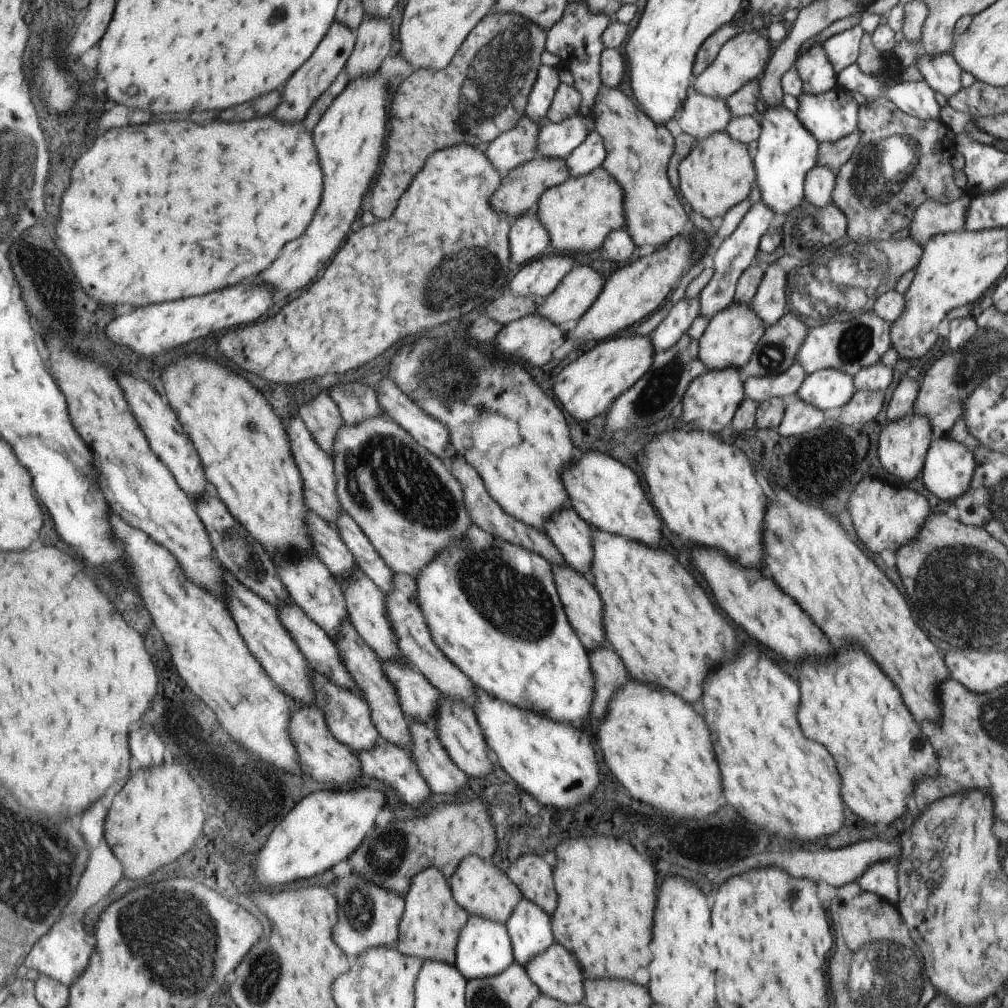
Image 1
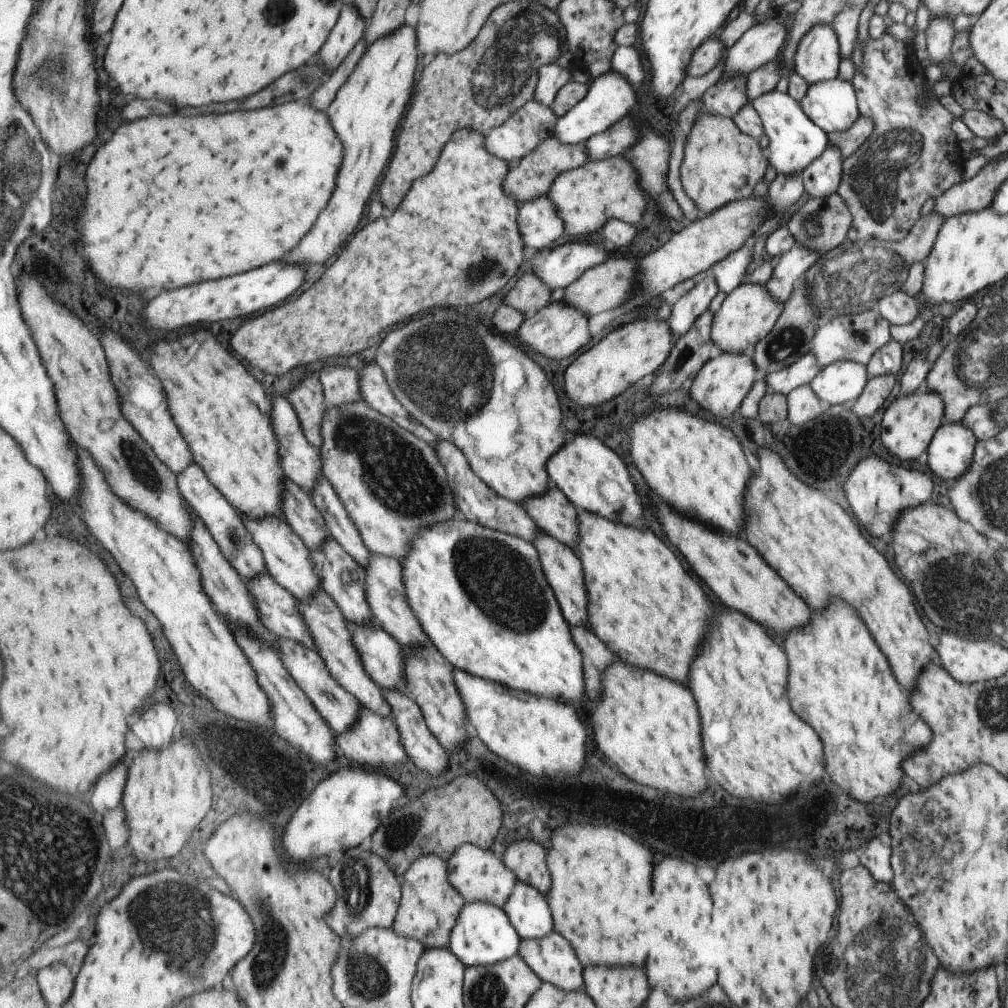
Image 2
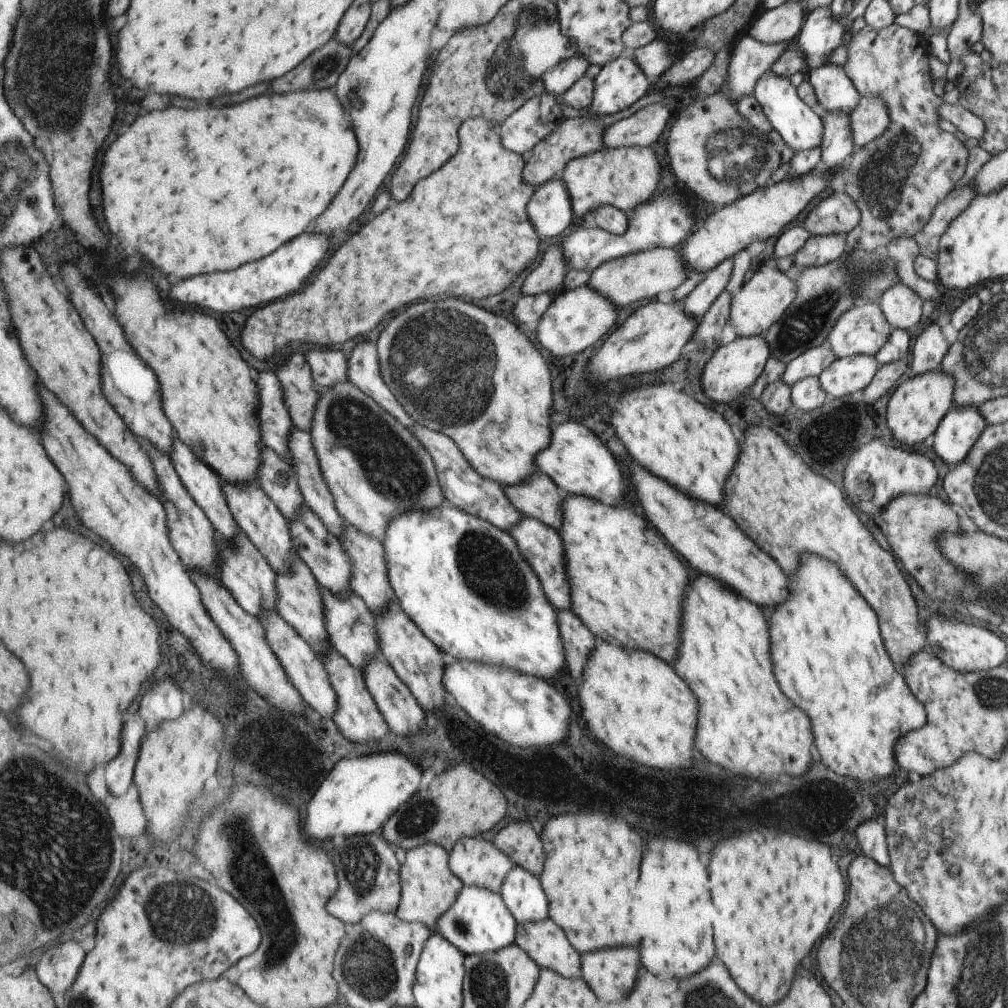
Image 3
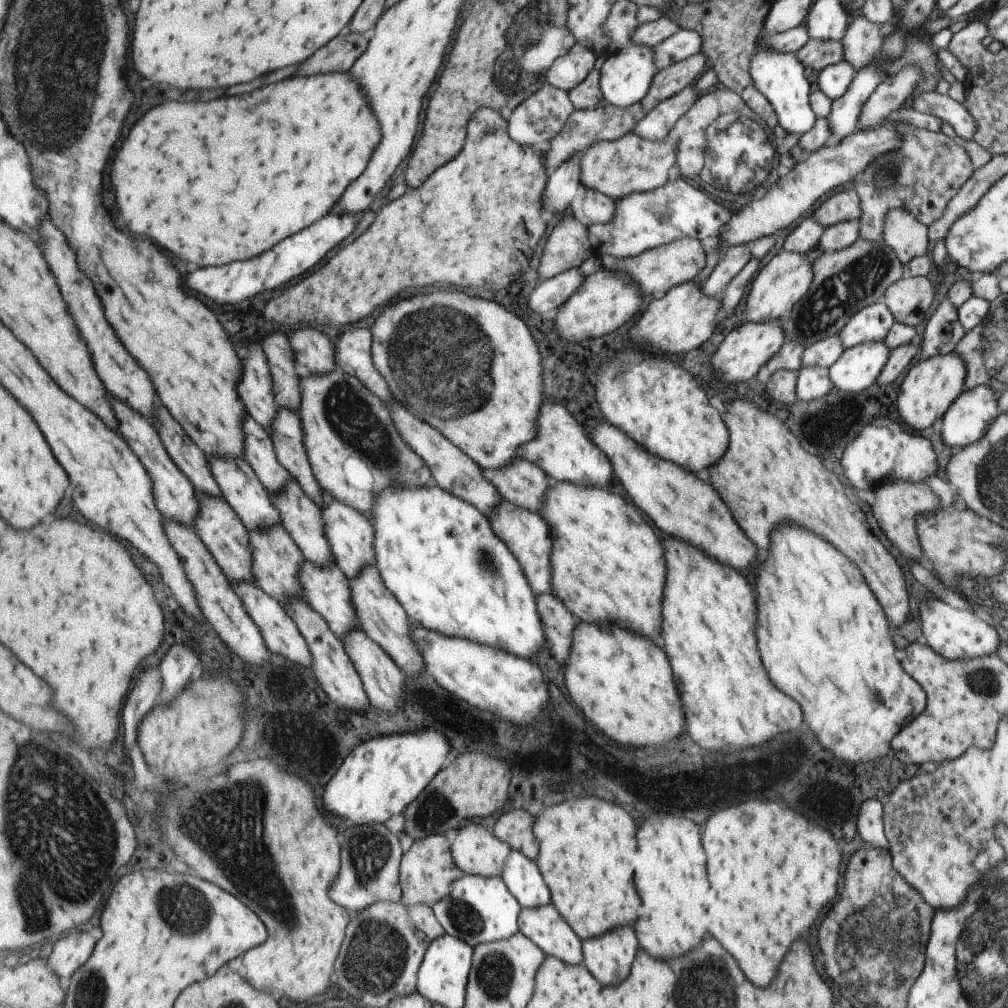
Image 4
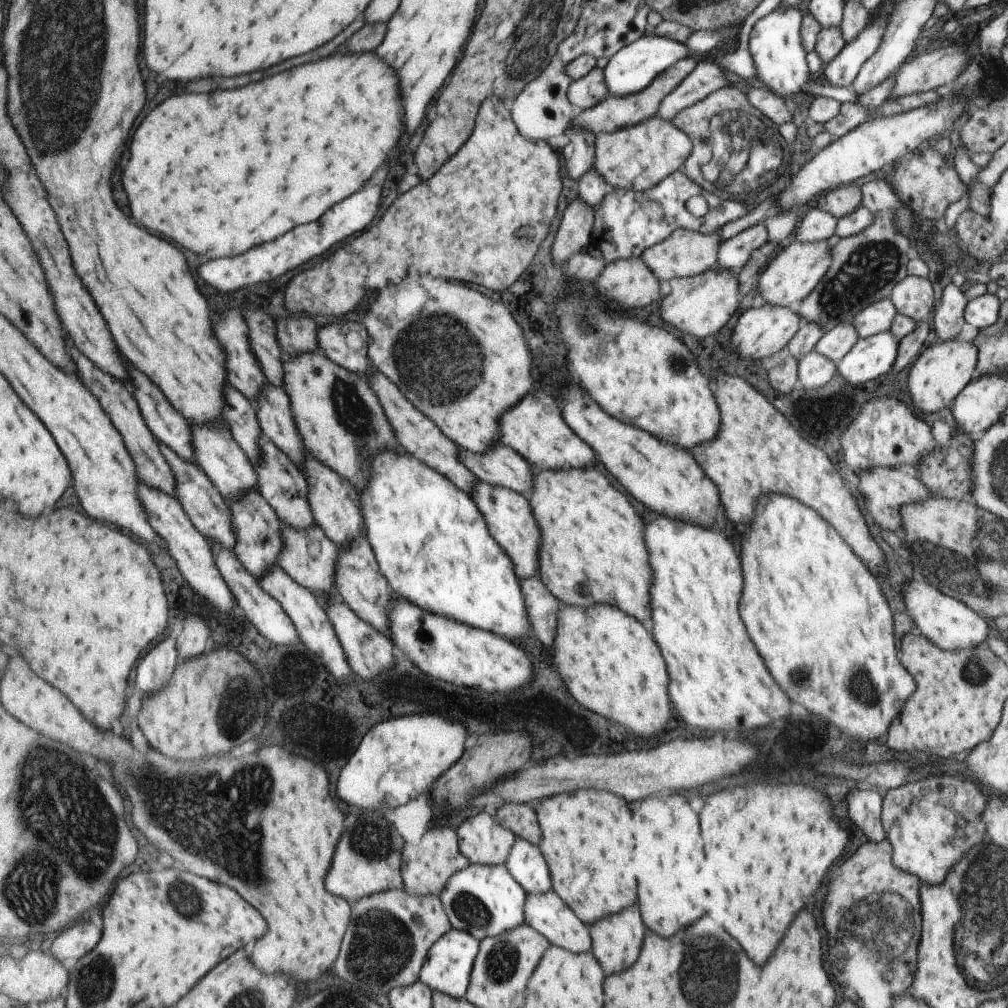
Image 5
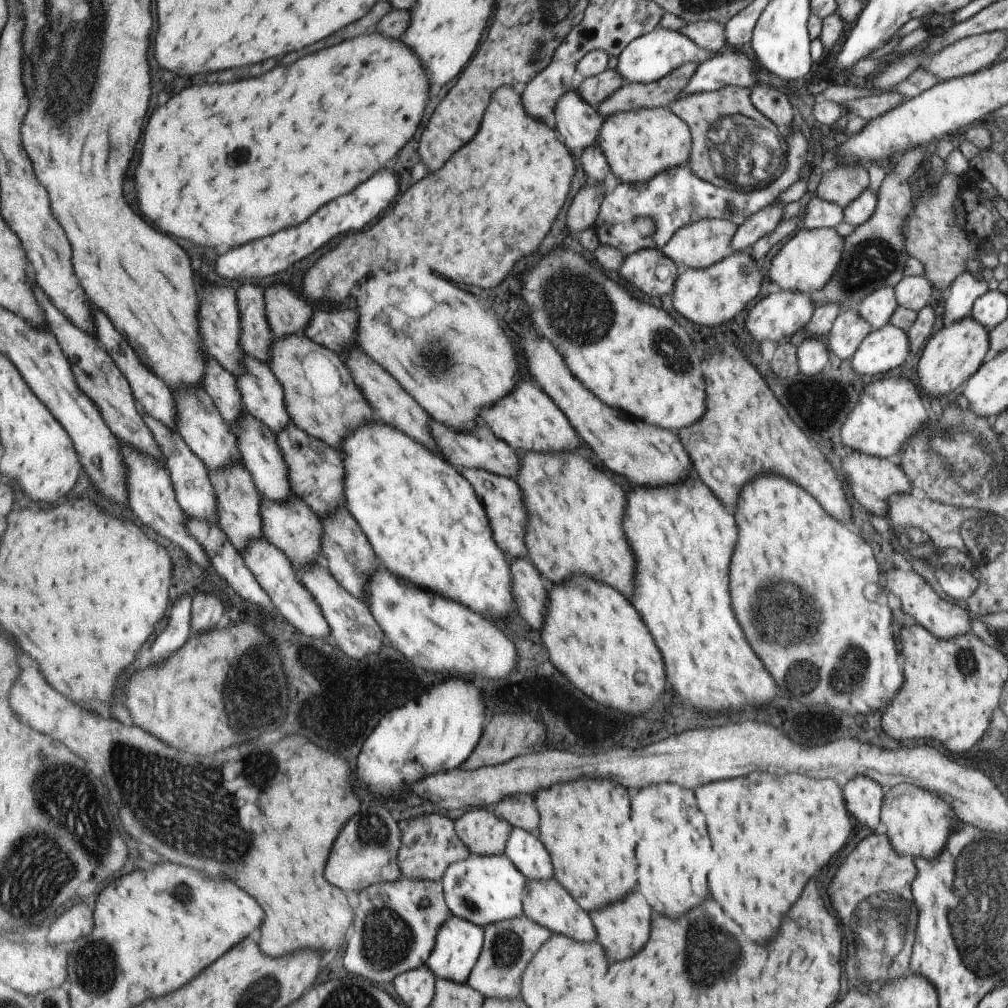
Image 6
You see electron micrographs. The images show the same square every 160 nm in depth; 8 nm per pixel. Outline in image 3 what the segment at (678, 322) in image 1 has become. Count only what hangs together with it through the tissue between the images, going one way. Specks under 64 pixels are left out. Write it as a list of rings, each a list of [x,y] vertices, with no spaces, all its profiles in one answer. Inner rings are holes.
[[[732,257],[726,258],[715,268],[708,270],[693,290],[683,298],[684,311],[699,321],[709,305],[717,298],[717,295],[726,288],[731,276]]]

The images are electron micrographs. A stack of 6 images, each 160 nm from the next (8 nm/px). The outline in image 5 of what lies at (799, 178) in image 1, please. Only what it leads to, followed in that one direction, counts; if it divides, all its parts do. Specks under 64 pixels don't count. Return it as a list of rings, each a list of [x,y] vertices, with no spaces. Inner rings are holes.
[[[777,6],[763,18],[759,18],[749,34],[747,48],[753,70],[757,80],[763,83],[763,87],[775,96],[793,96],[801,90],[801,86],[807,80],[807,64],[805,64],[805,51],[800,38],[800,27],[803,25],[803,17],[799,8],[781,8]]]

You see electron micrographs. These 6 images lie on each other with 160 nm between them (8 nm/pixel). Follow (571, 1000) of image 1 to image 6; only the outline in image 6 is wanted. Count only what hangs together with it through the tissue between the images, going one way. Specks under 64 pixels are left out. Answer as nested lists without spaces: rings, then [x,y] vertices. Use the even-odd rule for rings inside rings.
[[[555,878],[548,881],[528,881],[528,896],[524,898],[524,914],[541,926],[549,927],[553,933],[564,934],[577,942],[591,942],[595,938],[595,930],[591,926],[589,916],[575,904],[575,900],[565,892]]]

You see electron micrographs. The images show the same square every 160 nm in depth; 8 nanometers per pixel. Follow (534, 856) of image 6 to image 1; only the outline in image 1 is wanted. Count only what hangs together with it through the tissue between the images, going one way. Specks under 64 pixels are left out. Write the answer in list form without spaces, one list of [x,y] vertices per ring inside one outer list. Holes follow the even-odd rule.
[[[527,897],[523,898],[506,925],[516,961],[524,967],[556,942],[552,915]]]

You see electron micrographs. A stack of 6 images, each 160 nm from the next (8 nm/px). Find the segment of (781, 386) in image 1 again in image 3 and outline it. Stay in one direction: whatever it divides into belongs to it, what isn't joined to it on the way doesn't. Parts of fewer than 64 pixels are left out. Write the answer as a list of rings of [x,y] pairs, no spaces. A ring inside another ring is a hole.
[[[823,343],[818,347],[811,347],[785,365],[781,380],[792,386],[805,377],[818,377],[833,359],[835,359],[834,352],[829,344]]]

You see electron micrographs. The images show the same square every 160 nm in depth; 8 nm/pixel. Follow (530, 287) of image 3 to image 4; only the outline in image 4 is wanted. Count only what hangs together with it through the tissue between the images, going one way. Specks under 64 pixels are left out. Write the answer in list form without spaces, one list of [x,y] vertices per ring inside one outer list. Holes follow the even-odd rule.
[[[569,212],[553,223],[539,265],[541,281],[553,278],[567,269],[578,268],[594,253],[586,230],[587,227]]]

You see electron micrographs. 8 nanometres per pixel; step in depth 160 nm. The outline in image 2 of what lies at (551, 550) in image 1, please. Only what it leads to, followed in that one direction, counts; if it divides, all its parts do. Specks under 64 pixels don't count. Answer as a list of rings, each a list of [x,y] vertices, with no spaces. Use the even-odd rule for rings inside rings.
[[[441,439],[435,446],[440,461],[448,474],[448,483],[452,488],[459,514],[465,519],[481,523],[483,526],[521,537],[527,542],[533,542],[543,531],[537,526],[536,520],[528,513],[523,504],[502,497],[493,487],[490,487],[472,469],[464,451],[454,442]]]

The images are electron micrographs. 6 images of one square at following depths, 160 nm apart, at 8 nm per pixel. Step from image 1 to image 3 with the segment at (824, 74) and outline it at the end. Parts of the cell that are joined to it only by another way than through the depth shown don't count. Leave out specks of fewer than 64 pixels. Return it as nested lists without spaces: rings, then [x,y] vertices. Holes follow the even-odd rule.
[[[829,6],[807,11],[799,31],[797,44],[810,70],[827,63],[826,54],[843,44],[847,37],[846,30],[832,17]]]

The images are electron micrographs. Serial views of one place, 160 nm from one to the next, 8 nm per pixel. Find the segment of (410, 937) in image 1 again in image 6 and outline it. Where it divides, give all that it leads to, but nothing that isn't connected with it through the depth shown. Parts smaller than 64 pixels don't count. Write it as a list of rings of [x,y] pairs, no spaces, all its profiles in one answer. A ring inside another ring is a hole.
[[[426,813],[407,820],[402,827],[402,845],[398,862],[408,879],[429,879],[441,881],[445,871],[457,861],[472,856],[470,848],[461,840],[456,831],[456,821],[443,814]]]

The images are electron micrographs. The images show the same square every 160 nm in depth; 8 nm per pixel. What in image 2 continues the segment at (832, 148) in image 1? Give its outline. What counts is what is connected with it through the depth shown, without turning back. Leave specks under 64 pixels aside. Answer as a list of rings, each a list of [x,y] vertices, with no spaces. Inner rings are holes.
[[[859,115],[849,128],[839,132],[830,132],[828,134],[830,145],[835,145],[841,153],[842,160],[853,154],[873,130],[873,122],[871,118],[865,115]]]

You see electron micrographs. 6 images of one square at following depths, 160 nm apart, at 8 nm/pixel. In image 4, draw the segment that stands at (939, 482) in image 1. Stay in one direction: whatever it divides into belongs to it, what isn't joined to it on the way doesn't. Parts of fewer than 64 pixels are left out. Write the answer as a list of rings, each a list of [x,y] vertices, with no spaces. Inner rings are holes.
[[[976,386],[960,394],[942,418],[940,433],[945,445],[963,448],[983,437],[1001,413],[997,396],[990,386]]]

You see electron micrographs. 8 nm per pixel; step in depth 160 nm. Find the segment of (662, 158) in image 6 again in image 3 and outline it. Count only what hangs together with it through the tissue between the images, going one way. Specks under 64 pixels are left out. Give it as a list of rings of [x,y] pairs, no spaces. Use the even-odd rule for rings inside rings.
[[[651,146],[601,148],[595,153],[577,157],[565,165],[564,181],[570,198],[575,221],[581,220],[586,212],[595,212],[601,206],[611,205],[627,212],[633,206],[644,204],[658,188],[659,164]]]

